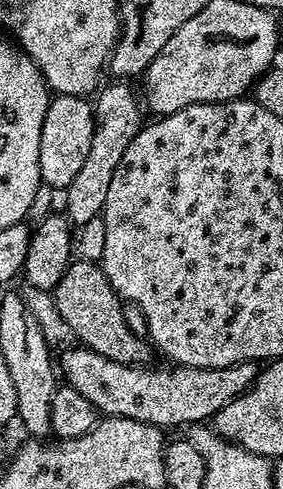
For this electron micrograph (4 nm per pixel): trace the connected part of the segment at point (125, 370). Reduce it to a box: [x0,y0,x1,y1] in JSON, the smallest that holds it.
[60,346,260,430]

